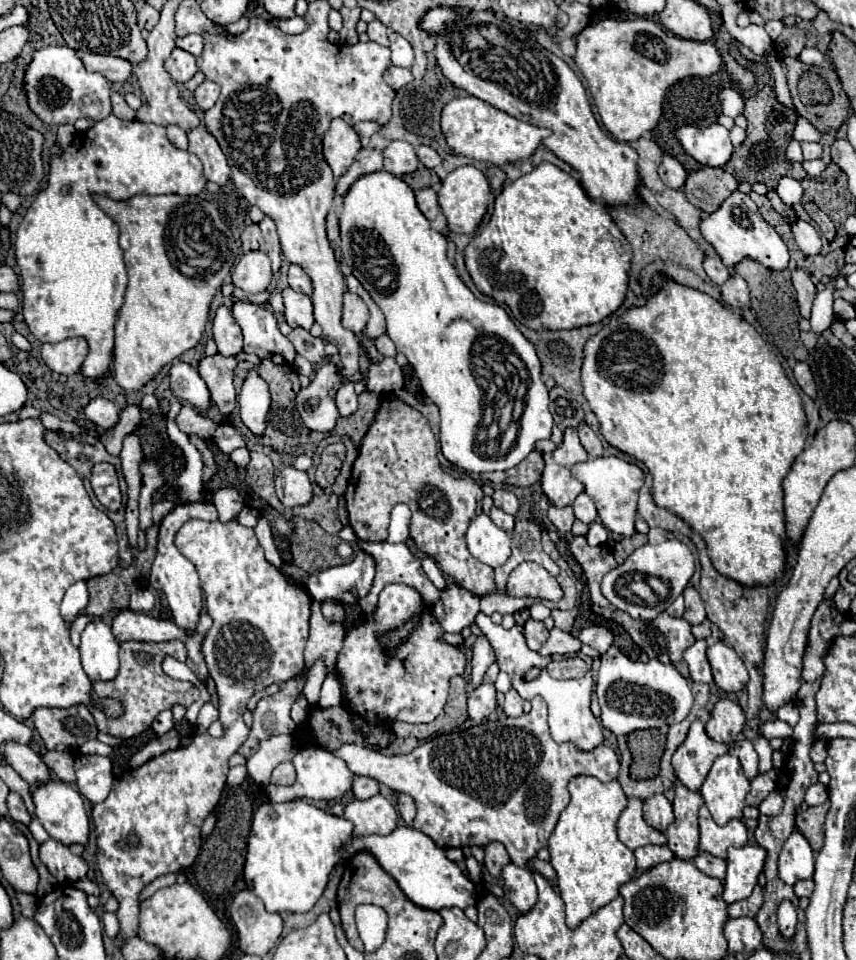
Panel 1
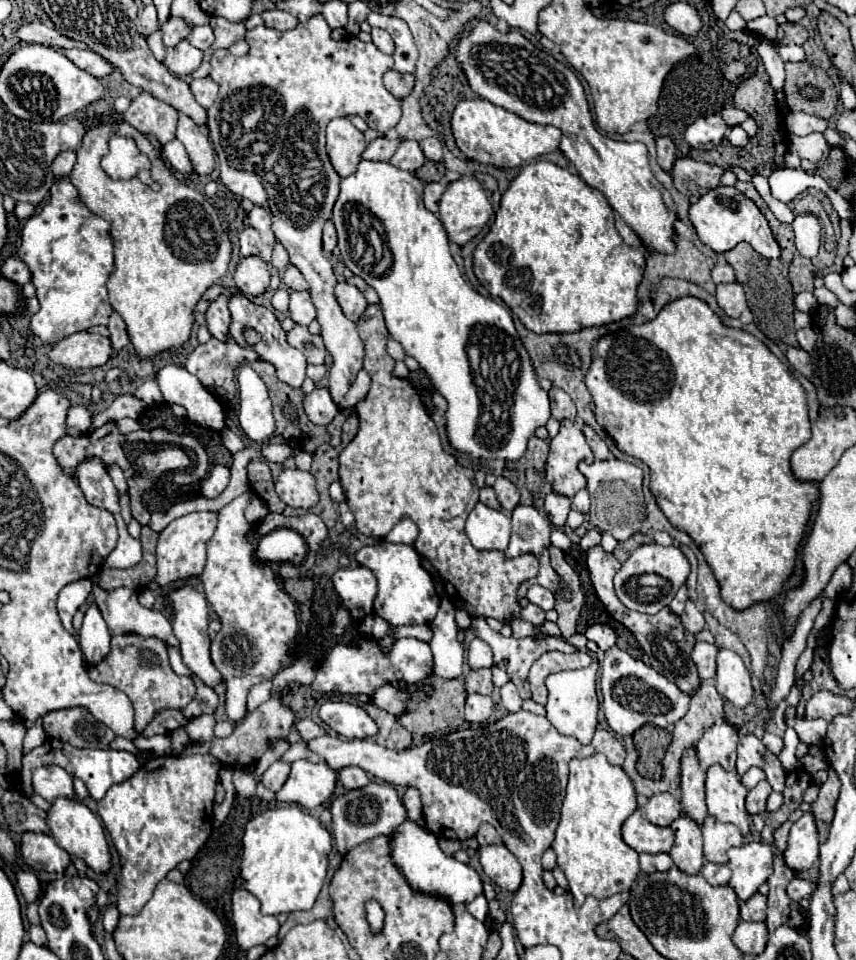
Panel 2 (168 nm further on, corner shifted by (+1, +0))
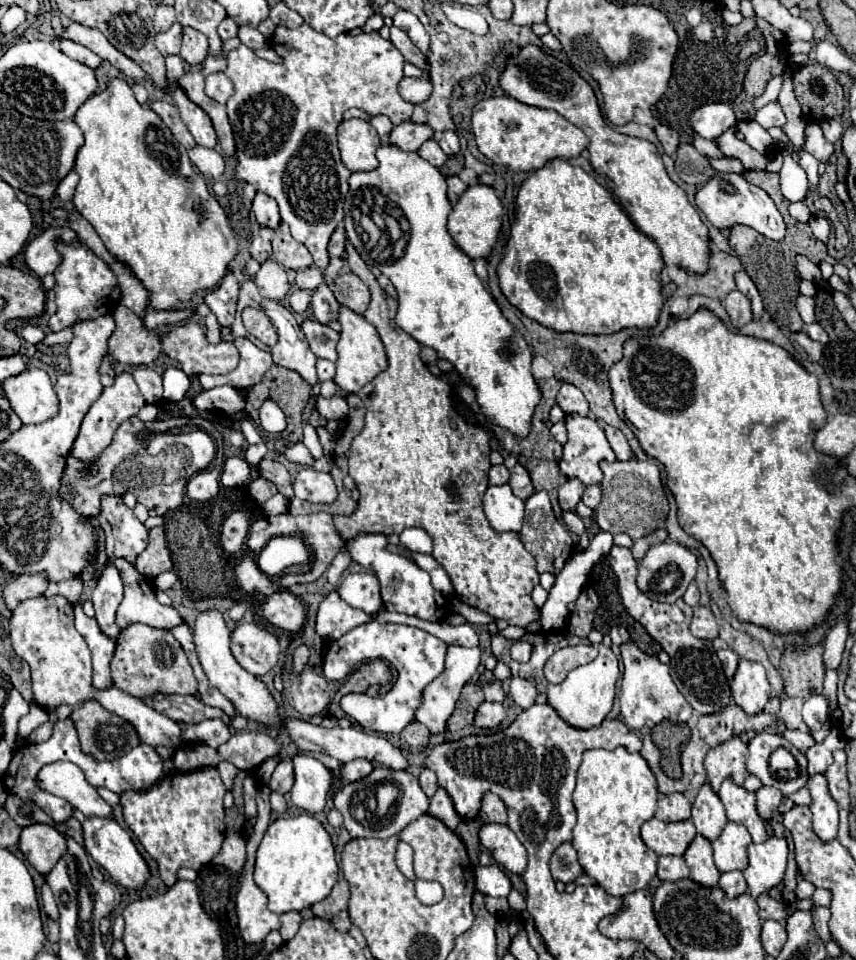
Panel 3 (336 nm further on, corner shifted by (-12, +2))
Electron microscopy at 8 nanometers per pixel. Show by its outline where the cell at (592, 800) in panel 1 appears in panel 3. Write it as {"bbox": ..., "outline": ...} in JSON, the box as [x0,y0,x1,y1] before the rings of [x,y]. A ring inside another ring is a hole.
{"bbox":[573,747,657,897],"outline":[[[623,747],[613,751],[591,749],[583,753],[583,761],[577,771],[577,787],[573,791],[573,803],[577,809],[577,825],[573,829],[573,847],[579,855],[579,865],[583,871],[597,881],[613,897],[625,897],[633,891],[645,889],[647,883],[655,877],[657,871],[657,855],[643,843],[639,829],[645,821],[649,821],[657,807],[657,783],[647,765],[647,761],[639,753],[627,753]]]}

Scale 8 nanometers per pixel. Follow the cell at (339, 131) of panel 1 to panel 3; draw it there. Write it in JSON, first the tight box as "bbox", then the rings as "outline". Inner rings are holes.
{"bbox":[337,119,381,171],"outline":[[[363,119],[343,121],[337,129],[341,161],[349,171],[371,171],[379,163],[375,151],[381,145],[381,137]]]}

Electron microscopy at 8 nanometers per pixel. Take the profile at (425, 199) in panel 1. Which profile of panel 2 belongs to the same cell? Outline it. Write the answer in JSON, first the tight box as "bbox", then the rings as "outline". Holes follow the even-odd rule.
{"bbox":[424,183,444,213],"outline":[[[426,183],[426,189],[424,189],[424,205],[426,209],[430,209],[432,213],[438,213],[438,201],[444,193],[444,185],[442,183]]]}

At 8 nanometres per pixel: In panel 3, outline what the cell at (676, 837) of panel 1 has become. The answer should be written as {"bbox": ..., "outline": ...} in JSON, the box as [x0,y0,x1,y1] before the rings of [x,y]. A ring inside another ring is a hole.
{"bbox":[683,835,719,887],"outline":[[[697,835],[691,845],[687,847],[683,859],[687,861],[691,869],[691,879],[697,881],[699,885],[705,887],[715,887],[719,881],[719,869],[713,863],[713,851],[711,851],[711,841],[705,839],[703,835]]]}

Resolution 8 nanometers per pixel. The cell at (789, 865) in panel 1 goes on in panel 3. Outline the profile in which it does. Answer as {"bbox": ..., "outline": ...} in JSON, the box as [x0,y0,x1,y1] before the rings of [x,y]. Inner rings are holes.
{"bbox":[807,775,839,843],"outline":[[[823,775],[809,777],[807,787],[813,797],[813,805],[811,805],[813,831],[823,843],[829,843],[831,839],[837,837],[837,823],[839,823],[837,803],[831,799]]]}

